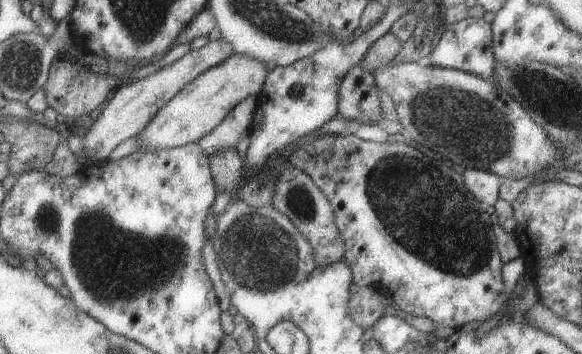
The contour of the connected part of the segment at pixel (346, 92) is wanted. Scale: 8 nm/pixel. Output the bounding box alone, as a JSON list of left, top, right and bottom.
[337,66,381,124]

